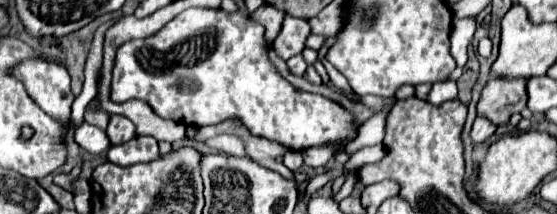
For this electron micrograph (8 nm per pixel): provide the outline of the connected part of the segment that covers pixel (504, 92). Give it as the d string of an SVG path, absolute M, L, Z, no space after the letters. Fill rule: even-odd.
M489 78L477 104L477 116L485 116L495 126L507 124L511 114L525 108L525 84L527 80Z

